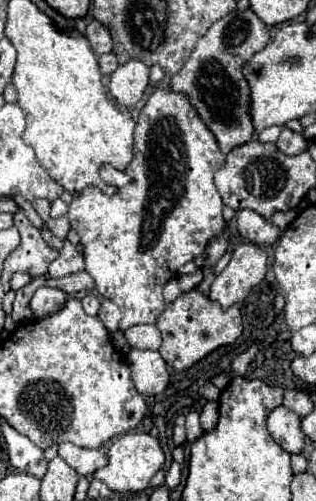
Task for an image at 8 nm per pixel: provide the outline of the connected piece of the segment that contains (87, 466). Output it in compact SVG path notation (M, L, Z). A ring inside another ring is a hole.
M70 442L58 446L58 456L78 472L78 476L92 476L98 468L108 464L108 456L102 450L88 450Z

